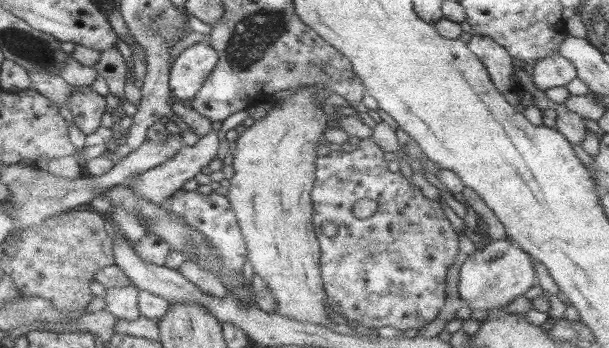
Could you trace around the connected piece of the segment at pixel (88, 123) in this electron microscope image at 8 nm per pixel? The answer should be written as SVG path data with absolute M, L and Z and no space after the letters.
M72 87L68 108L72 122L84 133L94 134L101 126L101 118L108 110L106 98L92 91L91 87Z

